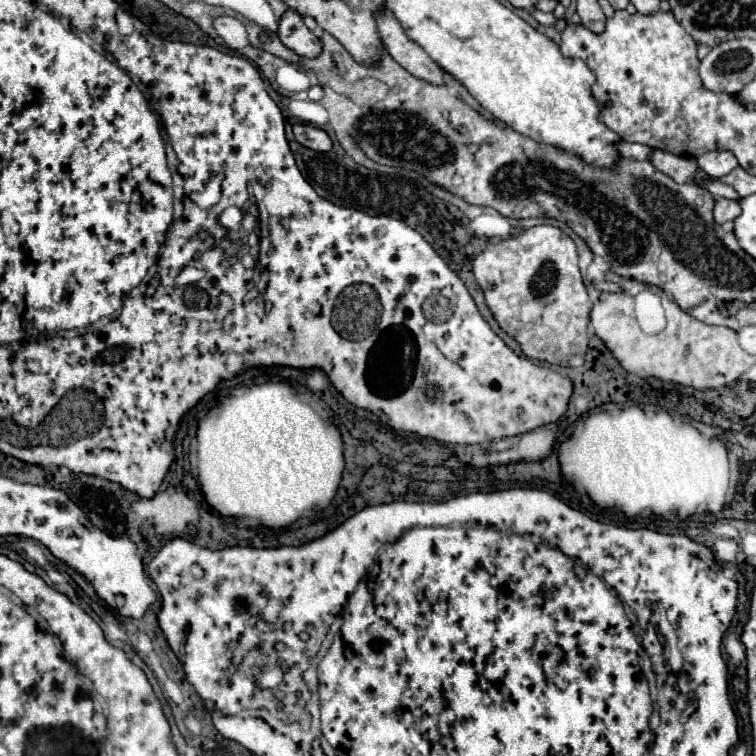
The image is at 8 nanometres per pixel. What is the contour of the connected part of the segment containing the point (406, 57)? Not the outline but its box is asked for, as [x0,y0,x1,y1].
[376,13,446,85]

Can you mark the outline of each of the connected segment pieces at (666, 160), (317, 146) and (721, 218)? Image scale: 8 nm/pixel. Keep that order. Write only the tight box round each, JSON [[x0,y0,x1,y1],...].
[[650,149,698,183],[294,123,332,153],[714,199,742,223]]

